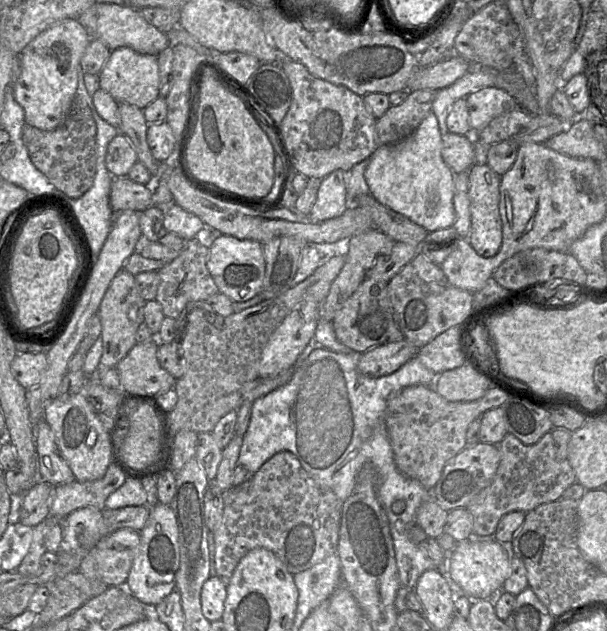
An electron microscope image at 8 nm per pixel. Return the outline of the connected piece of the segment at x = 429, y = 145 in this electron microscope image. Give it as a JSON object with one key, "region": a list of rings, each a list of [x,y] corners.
{"region":[[[432,110],[405,139],[378,146],[364,172],[370,194],[382,205],[400,213],[429,232],[452,227],[455,174],[441,154],[442,135]]]}

